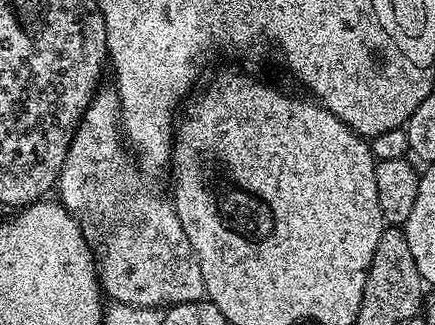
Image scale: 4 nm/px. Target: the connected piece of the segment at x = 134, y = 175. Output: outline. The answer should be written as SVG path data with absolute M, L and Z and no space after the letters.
M98 88L77 124L55 186L56 196L81 222L85 242L95 254L101 288L110 302L156 309L200 301L205 297L203 271L199 271L187 231L179 223L172 200L156 197L145 182L146 174L121 150L117 91L108 88Z

